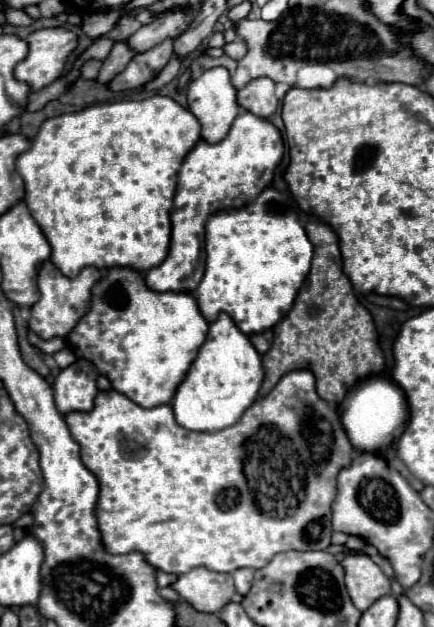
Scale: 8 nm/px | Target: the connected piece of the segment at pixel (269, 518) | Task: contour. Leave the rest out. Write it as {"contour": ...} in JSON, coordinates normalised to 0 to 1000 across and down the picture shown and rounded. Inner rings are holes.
{"contour":[[[694,589],[694,592],[671,592],[671,595],[652,598],[652,604],[624,620],[624,627],[615,633],[588,640],[541,678],[518,681],[518,684],[495,687],[495,691],[431,687],[417,678],[408,678],[394,646],[362,646],[362,649],[348,649],[348,652],[329,652],[329,649],[311,646],[288,630],[279,630],[260,620],[256,624],[228,624],[210,656],[164,656],[164,659],[150,662],[150,671],[159,678],[168,700],[187,713],[191,742],[228,767],[228,786],[233,789],[228,789],[228,799],[224,799],[224,809],[219,809],[219,821],[224,821],[224,834],[228,834],[228,847],[233,847],[233,866],[237,866],[242,879],[251,879],[260,885],[288,885],[288,882],[302,882],[302,879],[320,879],[320,882],[334,885],[343,901],[353,901],[366,911],[399,914],[399,917],[431,914],[445,904],[486,904],[486,911],[537,914],[551,904],[578,904],[578,907],[611,904],[629,892],[629,885],[652,882],[652,879],[749,876],[763,866],[763,847],[767,847],[763,844],[763,802],[772,796],[772,761],[776,761],[786,745],[800,745],[809,738],[813,713],[809,713],[809,707],[795,694],[795,684],[781,671],[776,649],[758,646],[753,640],[744,640],[726,627],[726,601],[721,601],[717,592]],[[730,697],[740,700],[740,707],[749,713],[735,722],[730,722],[730,710],[721,710],[721,707],[730,707],[726,703]]]}

